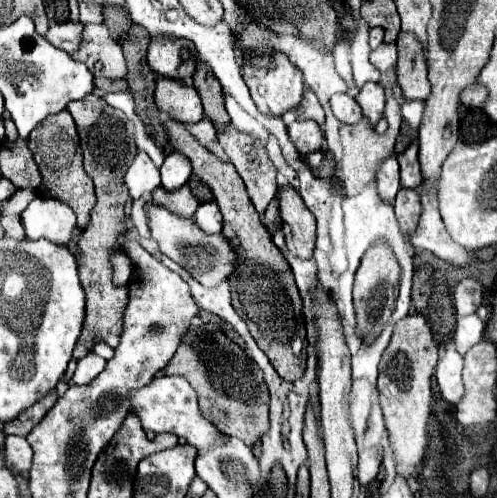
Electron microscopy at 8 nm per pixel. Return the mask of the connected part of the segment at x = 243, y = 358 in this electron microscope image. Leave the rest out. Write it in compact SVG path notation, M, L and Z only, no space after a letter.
M191 329L187 335L183 335L171 365L167 365L163 373L187 377L199 395L201 415L215 423L219 433L239 437L249 449L253 449L253 445L269 431L269 391L263 371L237 343L223 333Z

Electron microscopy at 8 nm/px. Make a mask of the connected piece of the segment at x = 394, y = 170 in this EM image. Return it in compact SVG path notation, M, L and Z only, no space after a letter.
M391 155L377 167L377 189L383 201L393 203L397 191L401 189L399 185L399 163L397 157Z

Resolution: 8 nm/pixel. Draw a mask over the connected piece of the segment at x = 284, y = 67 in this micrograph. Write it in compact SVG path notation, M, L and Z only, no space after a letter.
M249 51L243 55L243 65L241 65L241 75L251 91L251 97L255 105L259 107L261 113L267 115L283 115L285 111L297 107L303 99L305 93L305 83L301 71L287 59L285 53L281 51L271 51L271 53L259 53L259 51Z

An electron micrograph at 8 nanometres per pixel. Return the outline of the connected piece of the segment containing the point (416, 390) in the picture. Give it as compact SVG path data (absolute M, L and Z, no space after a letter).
M411 313L397 321L393 337L383 351L379 363L379 401L385 415L391 447L395 453L397 473L415 479L415 469L423 461L427 449L427 425L431 417L431 375L437 365L437 347L431 327L419 313Z

